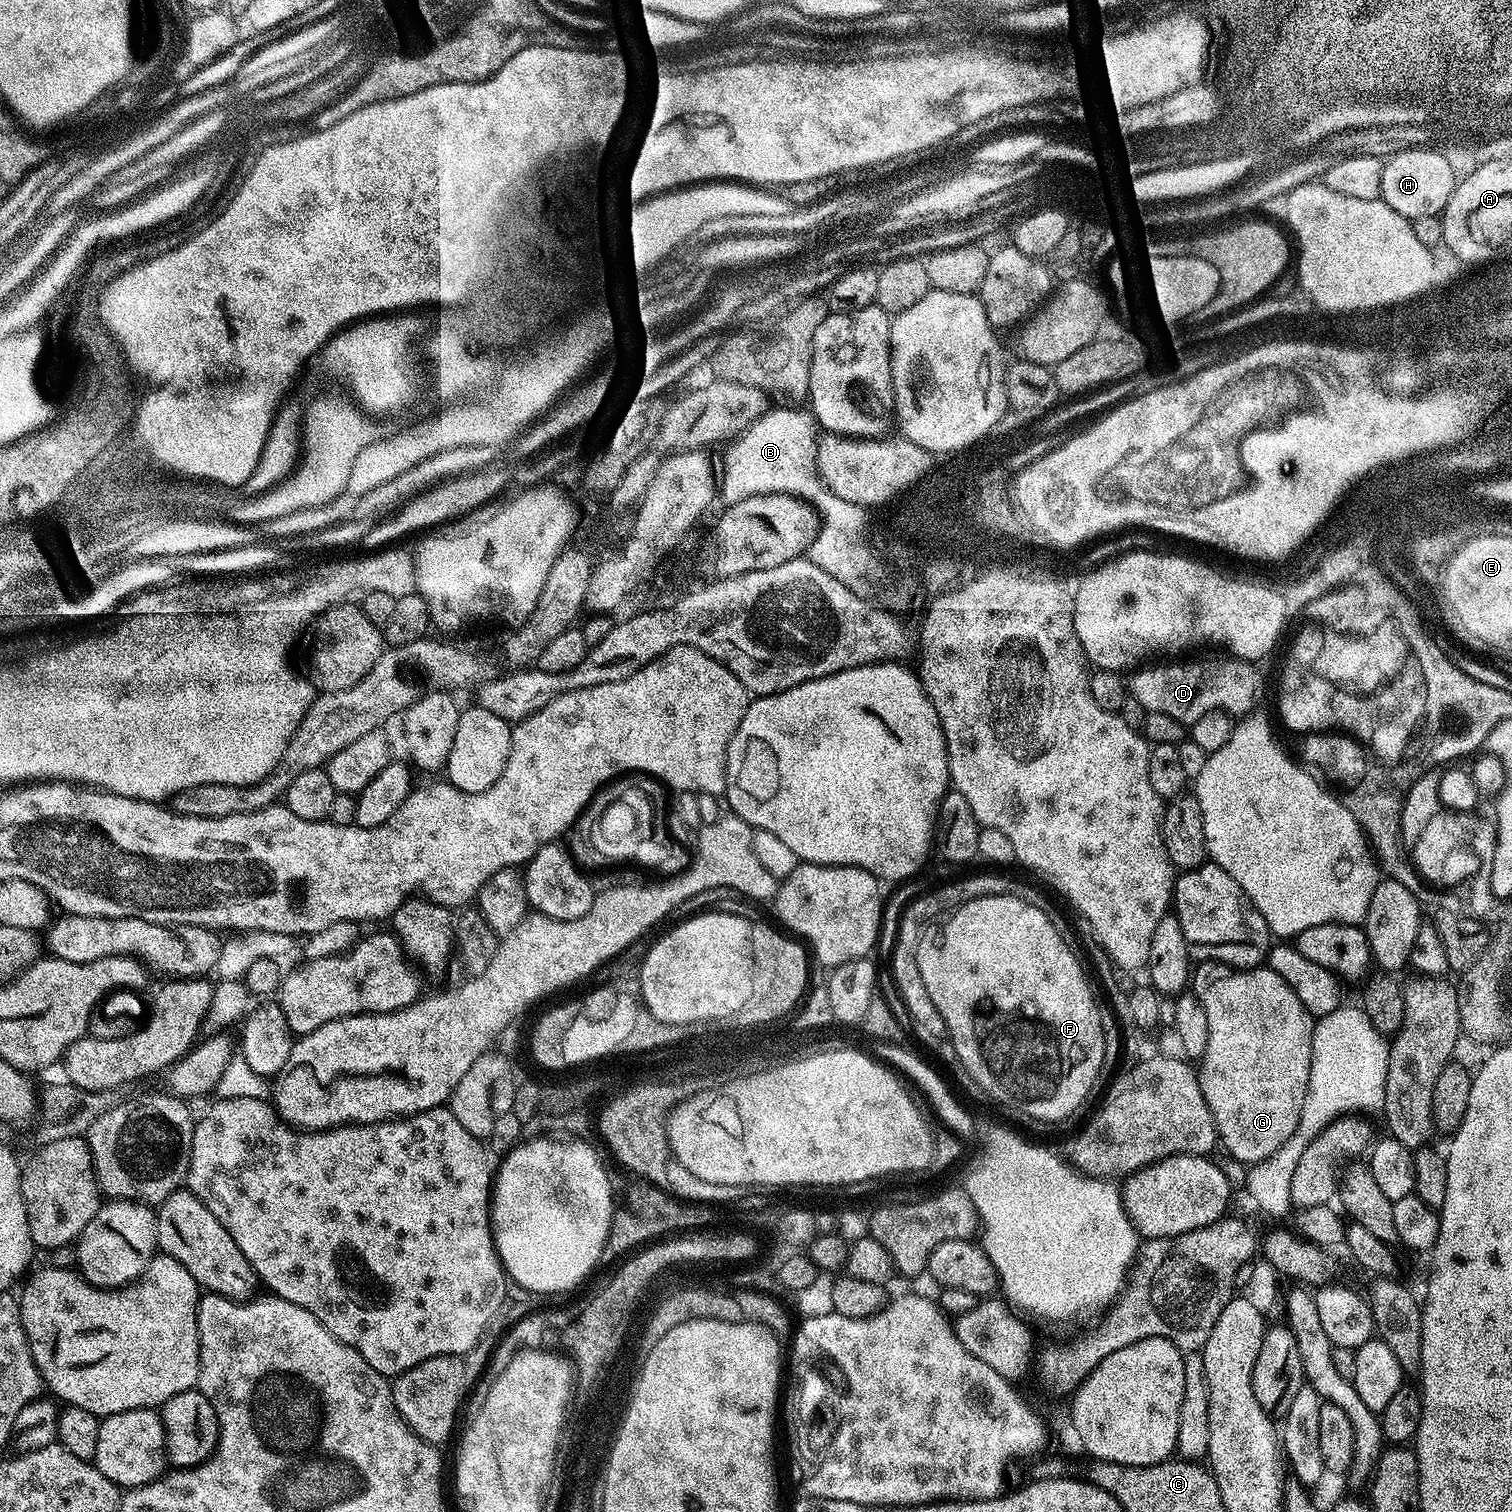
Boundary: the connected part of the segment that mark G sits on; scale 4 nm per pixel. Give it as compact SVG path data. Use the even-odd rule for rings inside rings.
M1208 962L1201 963L1199 967L1191 973L1190 988L1191 991L1202 1002L1206 1010L1206 1022L1210 1022L1210 1042L1206 1042L1204 1055L1198 1061L1198 1075L1200 1078L1200 1089L1202 1098L1206 1098L1206 1106L1210 1106L1210 1114L1214 1118L1214 1126L1219 1143L1224 1144L1224 1148L1229 1152L1228 1156L1238 1163L1251 1166L1269 1158L1288 1138L1296 1136L1302 1124L1302 1113L1304 1110L1304 1099L1308 1093L1308 1083L1310 1082L1310 1066L1312 1065L1312 1029L1314 1027L1314 1017L1298 1002L1298 994L1274 974L1274 970L1267 966L1259 968L1245 968L1243 970L1225 971L1225 976L1216 976L1212 980L1213 965Z

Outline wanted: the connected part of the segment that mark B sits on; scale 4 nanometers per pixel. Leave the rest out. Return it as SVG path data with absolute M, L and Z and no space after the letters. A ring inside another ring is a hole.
M796 408L770 410L731 445L724 476L722 472L722 488L728 491L729 501L785 492L788 496L798 496L809 502L820 500L820 504L824 504L820 490L825 486L814 471L814 420L807 411L804 412Z

